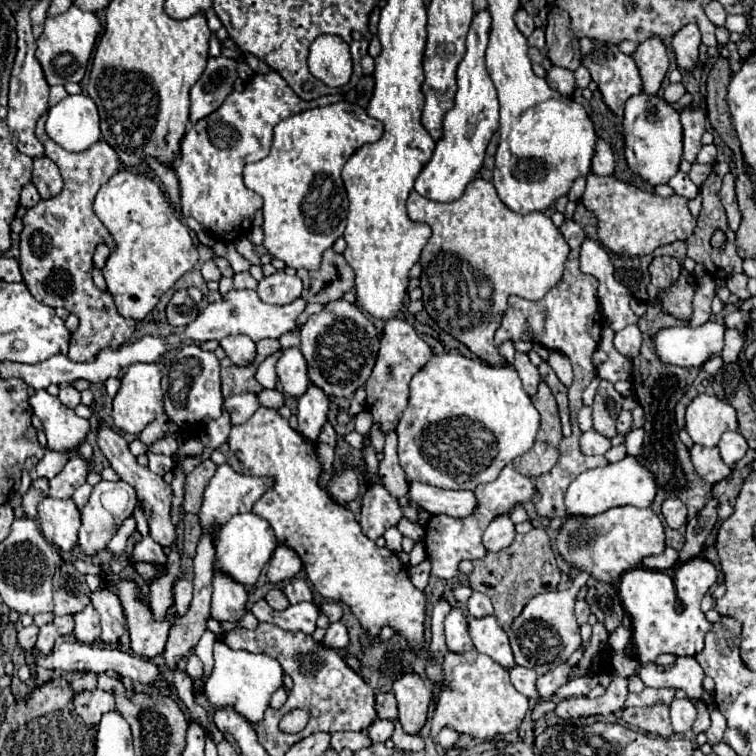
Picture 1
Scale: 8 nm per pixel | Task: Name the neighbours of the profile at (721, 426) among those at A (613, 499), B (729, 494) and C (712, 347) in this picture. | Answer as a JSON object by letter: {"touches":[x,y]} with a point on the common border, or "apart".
{"A":"apart","B":"apart","C":"apart"}

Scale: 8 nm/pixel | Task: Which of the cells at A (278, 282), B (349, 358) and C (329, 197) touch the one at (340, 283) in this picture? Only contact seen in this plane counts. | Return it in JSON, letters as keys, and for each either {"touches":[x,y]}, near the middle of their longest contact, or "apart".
{"A":{"touches":[301,283]},"B":{"touches":[334,300]},"C":{"touches":[318,265]}}

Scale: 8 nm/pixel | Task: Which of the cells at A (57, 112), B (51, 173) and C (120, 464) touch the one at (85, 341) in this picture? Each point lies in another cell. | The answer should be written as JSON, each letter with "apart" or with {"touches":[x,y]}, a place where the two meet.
{"A":{"touches":[59,144]},"B":{"touches":[60,176]},"C":"apart"}

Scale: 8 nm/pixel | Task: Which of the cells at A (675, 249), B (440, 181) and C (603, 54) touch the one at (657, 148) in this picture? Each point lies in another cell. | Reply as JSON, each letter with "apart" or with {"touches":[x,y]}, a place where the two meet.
{"A":"apart","B":"apart","C":{"touches":[626,101]}}

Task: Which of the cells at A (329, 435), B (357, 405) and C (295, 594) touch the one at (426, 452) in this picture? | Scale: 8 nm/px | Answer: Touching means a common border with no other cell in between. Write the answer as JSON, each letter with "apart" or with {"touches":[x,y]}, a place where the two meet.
{"A":"apart","B":"apart","C":"apart"}

